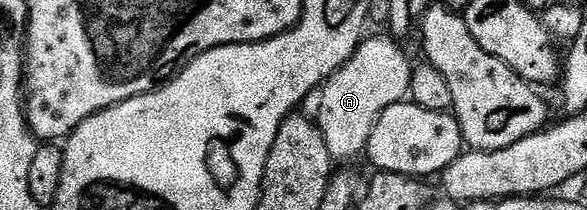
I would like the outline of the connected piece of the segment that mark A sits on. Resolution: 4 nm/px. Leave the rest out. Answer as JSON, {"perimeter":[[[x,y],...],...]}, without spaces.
{"perimeter":[[[386,39],[377,48],[377,60],[365,60],[366,49],[359,47],[347,63],[319,89],[315,123],[334,161],[353,160],[357,155],[360,157],[383,110],[387,110],[387,106],[402,103],[409,96],[414,61],[409,61],[408,54],[401,49],[403,47],[397,40]]]}

